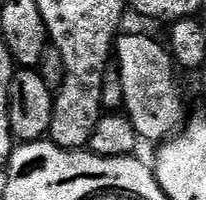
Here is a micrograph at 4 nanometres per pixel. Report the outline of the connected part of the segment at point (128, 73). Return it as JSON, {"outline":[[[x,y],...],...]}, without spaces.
{"outline":[[[119,34],[116,39],[116,70],[120,77],[120,85],[124,89],[124,114],[132,121],[139,140],[151,139],[154,145],[158,145],[171,138],[183,126],[184,114],[182,115],[182,99],[178,96],[177,85],[174,84],[176,64],[169,50],[161,42],[158,44],[146,35]]]}

